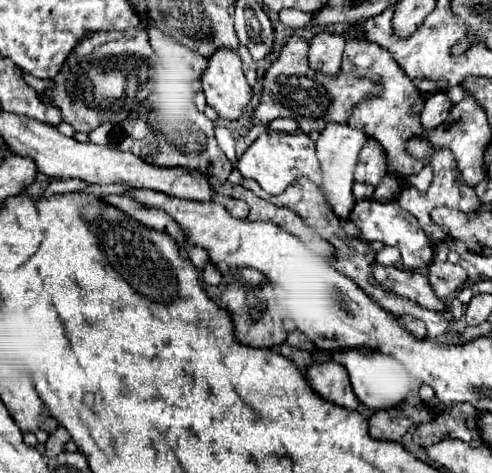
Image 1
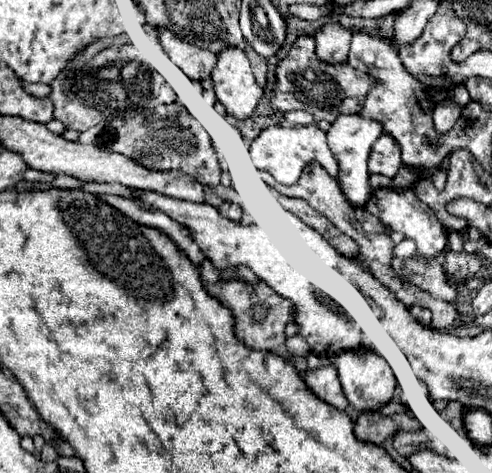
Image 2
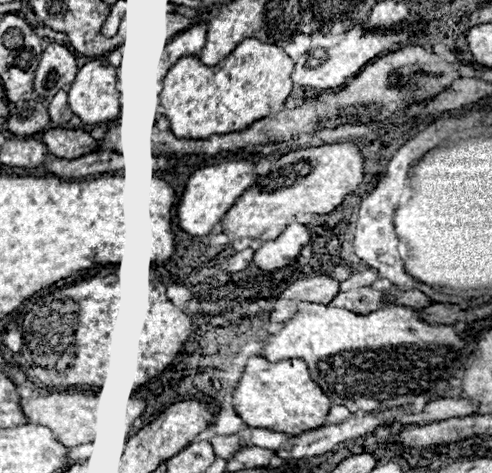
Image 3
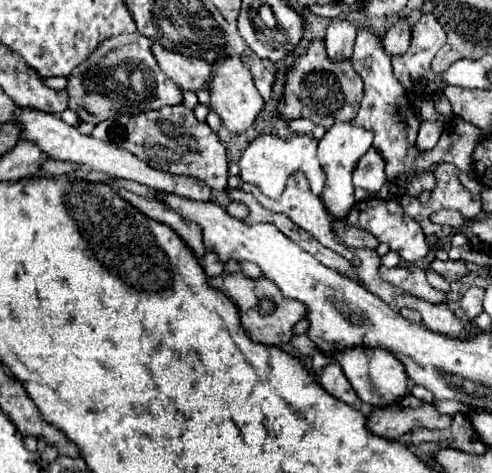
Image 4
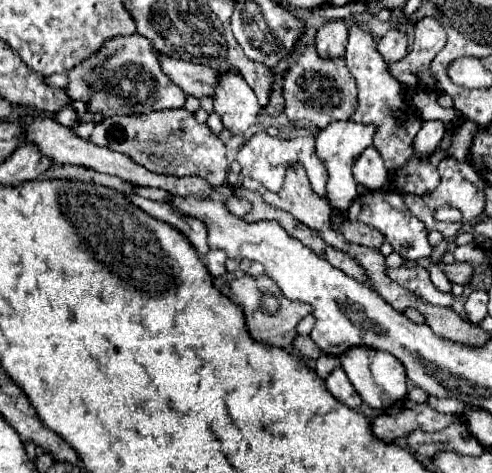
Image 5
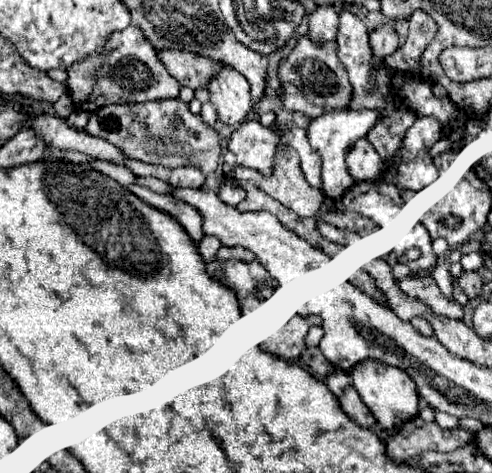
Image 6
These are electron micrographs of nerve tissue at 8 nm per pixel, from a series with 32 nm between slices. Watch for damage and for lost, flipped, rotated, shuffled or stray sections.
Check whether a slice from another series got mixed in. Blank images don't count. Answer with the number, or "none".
3

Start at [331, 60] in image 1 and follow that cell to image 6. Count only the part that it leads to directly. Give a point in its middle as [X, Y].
[324, 21]

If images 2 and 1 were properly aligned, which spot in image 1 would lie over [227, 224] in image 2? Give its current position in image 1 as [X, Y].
[231, 222]

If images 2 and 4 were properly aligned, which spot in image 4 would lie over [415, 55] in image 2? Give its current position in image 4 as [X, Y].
[405, 61]

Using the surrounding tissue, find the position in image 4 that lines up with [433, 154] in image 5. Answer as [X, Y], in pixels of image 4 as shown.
[431, 159]

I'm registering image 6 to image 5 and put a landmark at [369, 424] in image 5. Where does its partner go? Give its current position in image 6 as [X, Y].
[380, 442]

